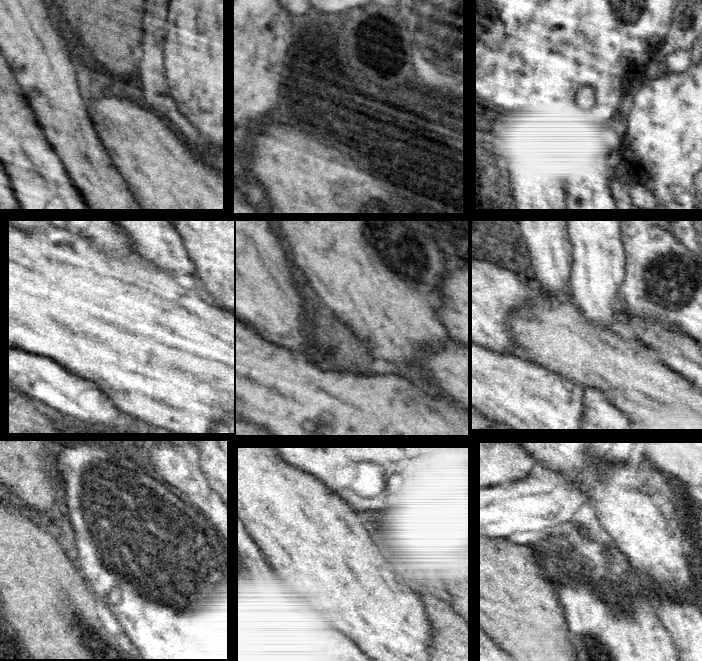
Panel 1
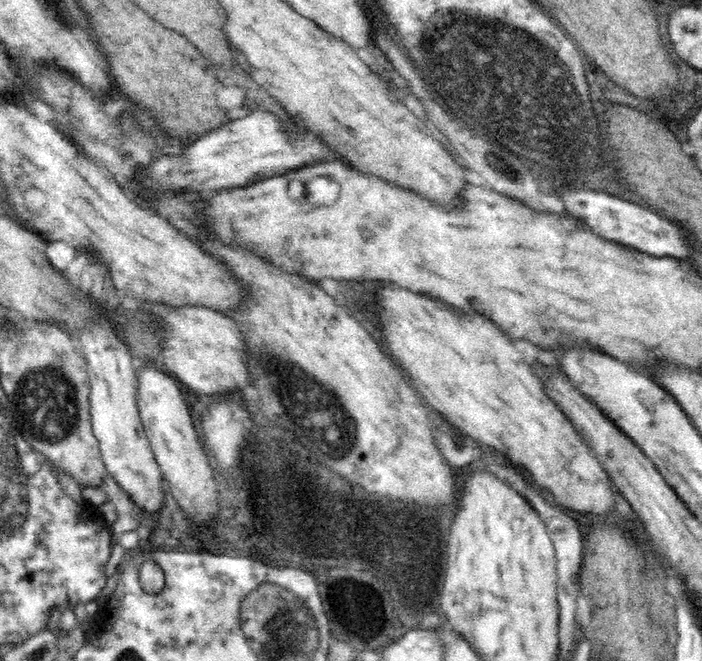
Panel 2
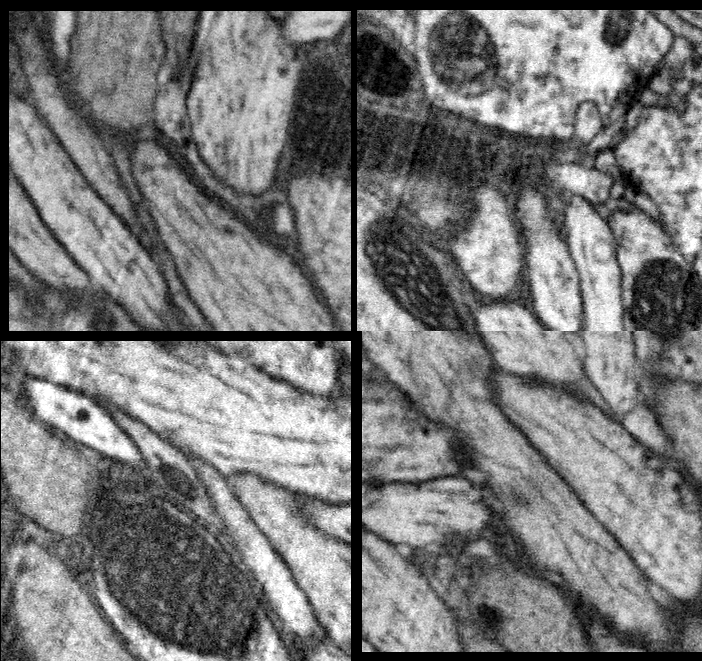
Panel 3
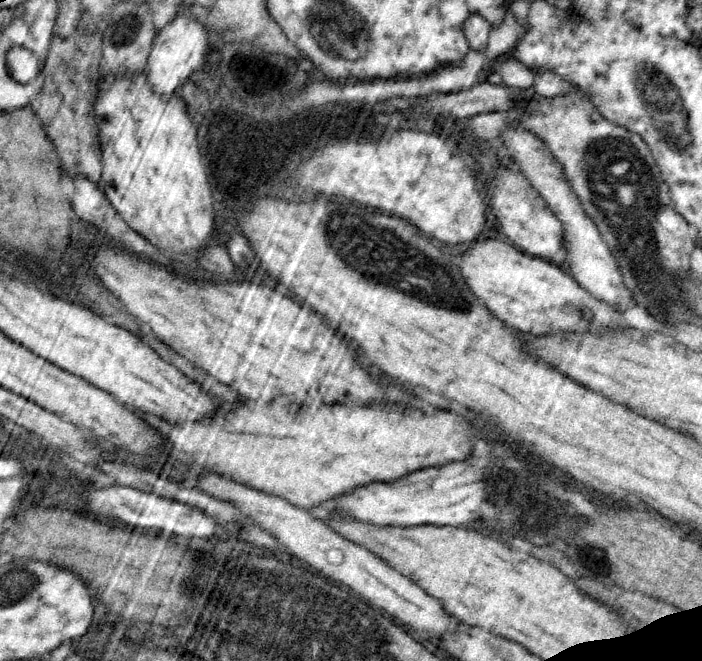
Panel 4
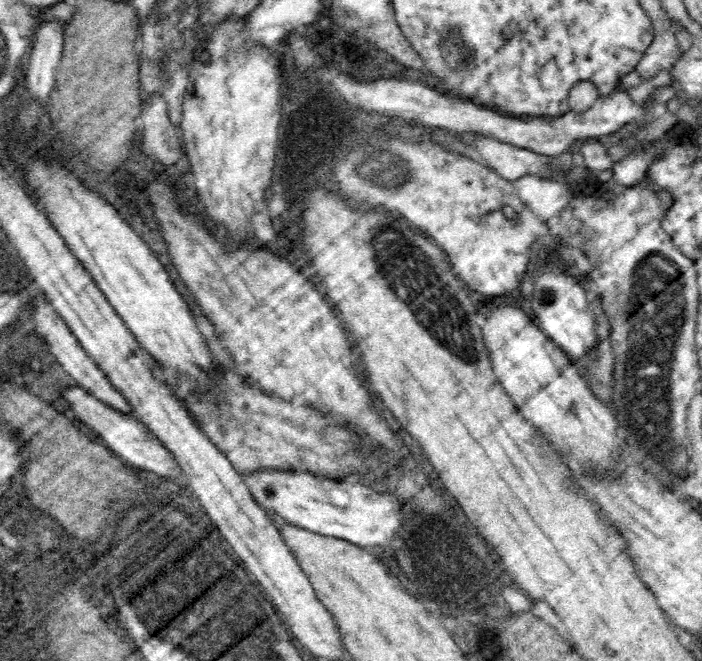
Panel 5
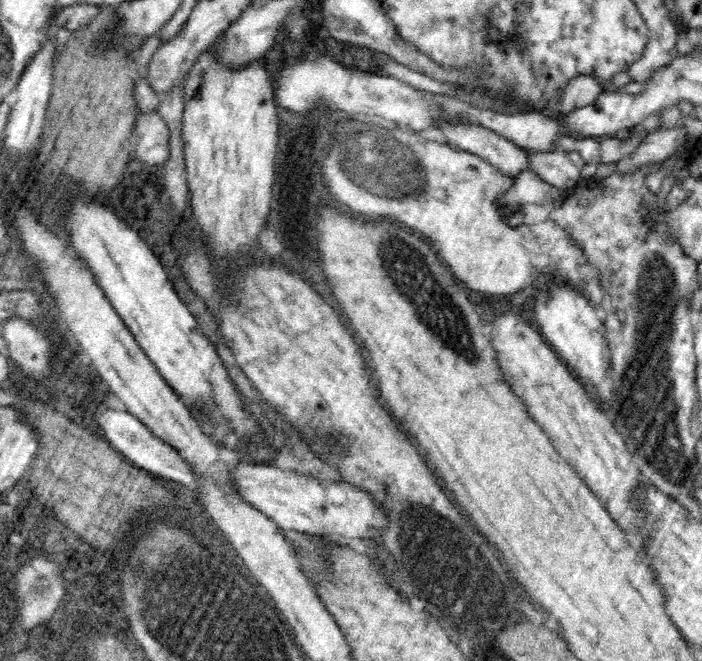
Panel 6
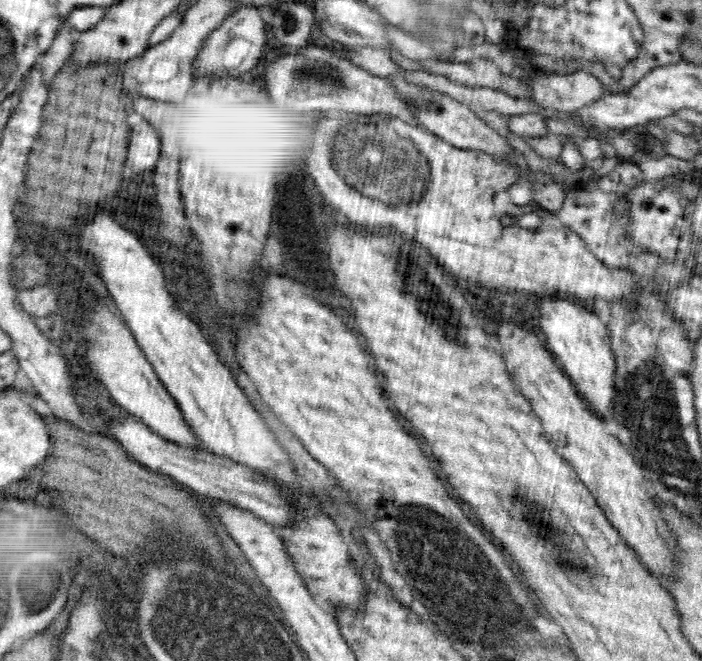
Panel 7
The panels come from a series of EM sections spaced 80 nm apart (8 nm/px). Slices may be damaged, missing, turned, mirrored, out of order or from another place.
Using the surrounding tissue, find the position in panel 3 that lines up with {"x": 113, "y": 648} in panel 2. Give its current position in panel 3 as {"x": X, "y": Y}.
{"x": 632, "y": 54}

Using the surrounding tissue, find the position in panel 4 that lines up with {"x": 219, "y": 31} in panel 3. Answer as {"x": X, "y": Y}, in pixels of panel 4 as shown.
{"x": 101, "y": 100}

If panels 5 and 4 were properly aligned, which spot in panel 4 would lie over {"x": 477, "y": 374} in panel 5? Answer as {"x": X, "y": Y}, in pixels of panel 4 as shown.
{"x": 484, "y": 321}

